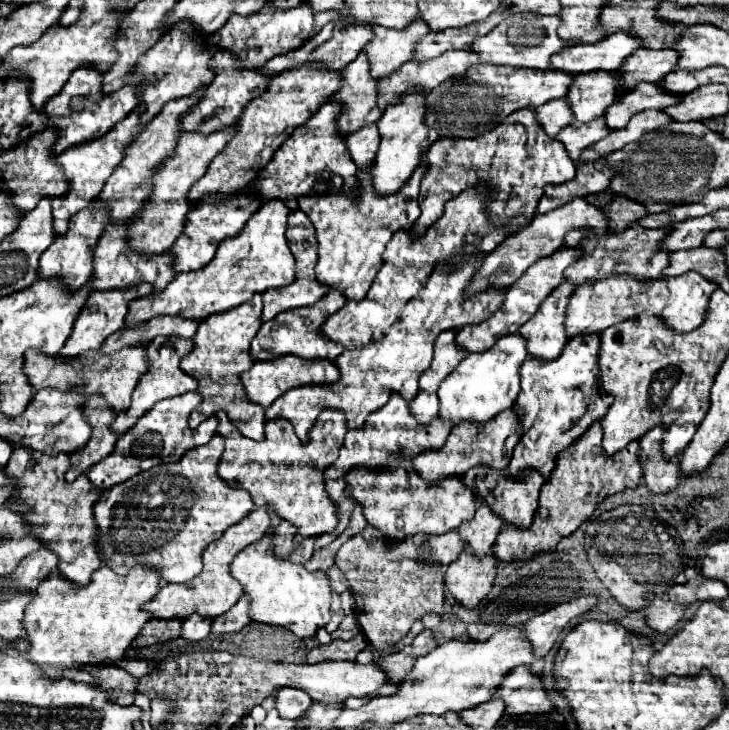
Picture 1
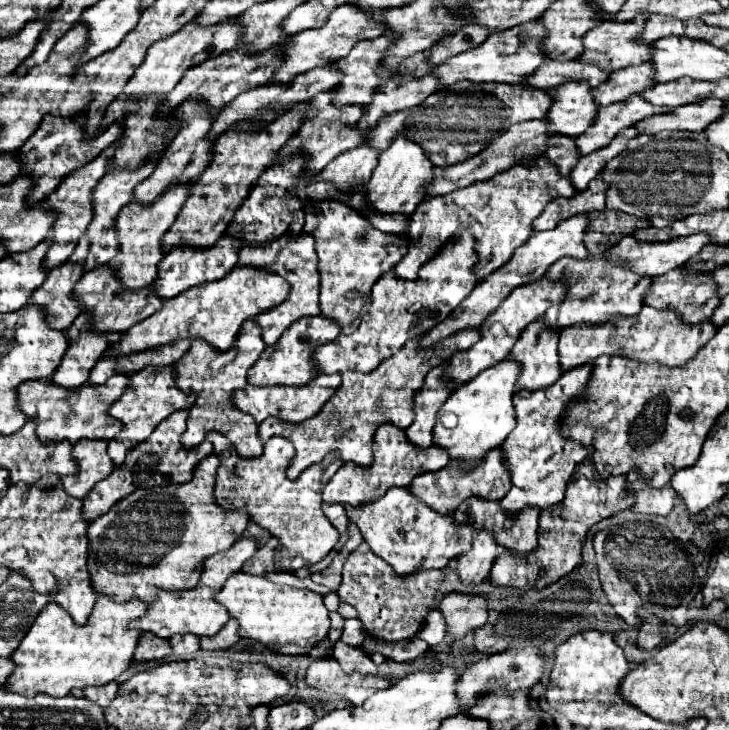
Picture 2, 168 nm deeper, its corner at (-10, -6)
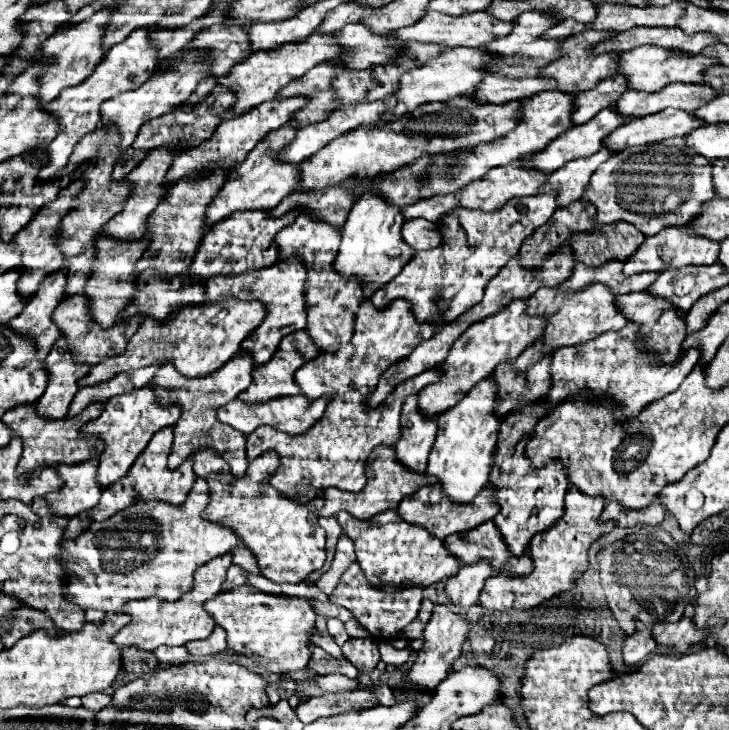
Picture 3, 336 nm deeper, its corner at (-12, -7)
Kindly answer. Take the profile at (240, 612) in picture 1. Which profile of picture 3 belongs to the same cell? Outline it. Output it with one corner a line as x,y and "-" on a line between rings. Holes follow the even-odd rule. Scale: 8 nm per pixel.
216,626
214,632
204,638
204,640
192,640
186,644
188,652
192,656
214,656
214,654
222,654
228,650
228,642
226,642
226,634
224,628

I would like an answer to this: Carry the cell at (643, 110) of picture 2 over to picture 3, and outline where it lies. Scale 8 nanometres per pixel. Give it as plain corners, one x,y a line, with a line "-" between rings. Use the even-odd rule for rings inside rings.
614,108
602,110
586,124
574,126
560,138
552,140
542,152
526,156
524,166
538,168
544,172
554,172
570,160
584,158
584,156
598,152
600,142
626,122
630,122
630,118
622,118
622,114
616,114

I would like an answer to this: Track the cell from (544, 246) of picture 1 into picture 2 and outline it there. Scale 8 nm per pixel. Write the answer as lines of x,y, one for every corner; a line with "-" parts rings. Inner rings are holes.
570,217
566,221
560,221
558,227
552,231
532,233
532,237
514,251
514,257
502,269
496,269
494,273
490,273
490,277
486,277
486,281
478,283
476,289
470,293
470,297
466,297
466,301
462,301
462,305
458,305
458,309
454,309
454,313
450,313
450,317
446,317
446,321
438,323
430,333
426,333
422,337
422,341
418,343
418,349
428,349
430,345
436,345
440,339
444,339
452,333
458,333
462,329
476,329
512,293
512,289
516,289
518,285
542,279
542,275
554,261
558,261
562,257
586,259
588,253
586,253
586,247
582,245
584,231
586,231
586,217

